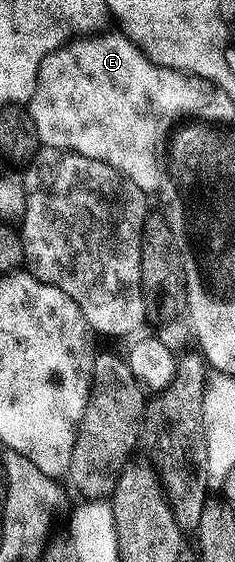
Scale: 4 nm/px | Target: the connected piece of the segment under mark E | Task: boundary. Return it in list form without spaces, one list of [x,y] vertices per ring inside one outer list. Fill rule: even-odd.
[[[98,31],[96,34],[80,35],[69,43],[57,48],[53,53],[47,54],[47,58],[43,58],[43,62],[39,66],[39,74],[37,75],[37,85],[33,91],[33,96],[29,99],[28,109],[31,118],[35,122],[35,130],[39,134],[42,145],[46,148],[61,148],[65,152],[74,152],[75,154],[83,154],[87,158],[95,158],[99,162],[103,162],[107,166],[111,166],[121,176],[126,176],[133,181],[135,186],[139,186],[139,190],[146,194],[152,194],[153,191],[162,187],[161,178],[161,162],[159,159],[159,149],[161,141],[165,138],[165,131],[181,119],[182,116],[197,114],[201,112],[203,102],[213,93],[213,85],[205,80],[201,80],[197,76],[191,76],[184,72],[176,72],[173,68],[164,68],[155,62],[151,62],[137,47],[130,42],[120,31],[113,32]]]

